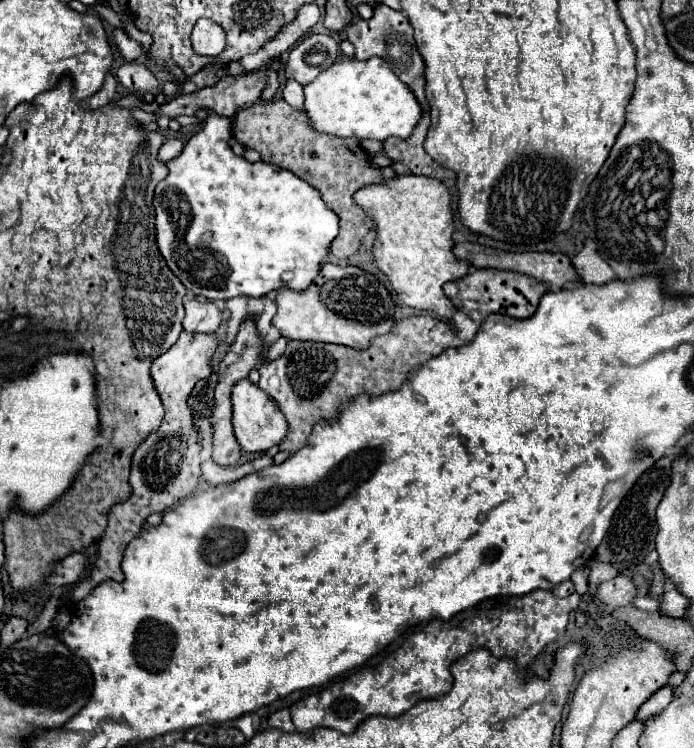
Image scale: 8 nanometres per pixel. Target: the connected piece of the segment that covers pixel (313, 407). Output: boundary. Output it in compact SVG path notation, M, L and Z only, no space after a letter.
M424 316L400 320L394 324L392 332L374 338L372 346L364 352L336 344L290 340L278 360L260 366L258 382L258 388L278 404L288 420L288 434L280 442L280 450L298 452L306 444L312 426L318 420L334 418L342 402L348 402L362 392L382 394L398 390L412 368L442 354L446 348L458 348L462 344L464 342L454 330L436 316L430 316L430 324L426 324Z

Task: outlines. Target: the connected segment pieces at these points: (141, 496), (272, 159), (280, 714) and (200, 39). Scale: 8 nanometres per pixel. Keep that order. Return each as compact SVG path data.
M186 332L180 334L176 344L158 356L150 366L150 378L154 388L164 404L164 420L156 432L150 432L148 438L134 450L132 454L132 472L130 472L130 488L132 494L110 508L108 526L104 536L98 540L98 554L90 566L90 574L86 574L80 582L76 582L72 590L72 600L80 602L92 588L104 580L122 582L120 574L120 560L128 542L136 536L142 528L146 518L154 512L164 512L178 500L192 494L200 480L200 452L204 448L202 436L194 422L194 414L188 408L188 396L192 394L194 386L200 380L206 380L212 374L210 358L216 354L218 340L214 334L208 336L188 336Z
M282 98L272 102L256 102L248 108L238 110L236 122L232 124L232 134L242 146L256 150L262 162L286 168L306 180L316 190L320 190L322 200L340 218L340 234L330 248L336 258L350 258L360 250L362 238L372 228L376 228L376 224L360 206L354 204L352 194L364 186L384 182L380 168L370 162L370 156L360 146L360 140L336 140L334 136L316 136L316 132L308 128L308 118L304 116L304 112L292 108Z
M282 708L282 710L274 712L274 714L268 718L268 724L270 724L272 728L282 730L282 732L294 732L294 724L292 724L292 718L290 718L288 708Z
M198 20L194 30L192 30L192 46L194 52L200 56L216 56L222 52L222 44L224 44L224 30L222 26L218 26L212 20Z

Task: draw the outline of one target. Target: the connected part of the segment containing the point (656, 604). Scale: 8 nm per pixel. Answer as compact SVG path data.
M646 594L646 596L638 596L638 598L634 600L636 608L648 610L648 612L660 612L660 602L662 602L662 594L658 594L658 596Z

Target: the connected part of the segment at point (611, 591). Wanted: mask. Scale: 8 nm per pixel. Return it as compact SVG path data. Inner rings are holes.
M616 576L616 578L608 580L608 582L598 584L596 596L604 606L604 608L598 608L598 612L612 614L616 608L630 606L630 600L636 598L636 586L632 584L630 578Z

